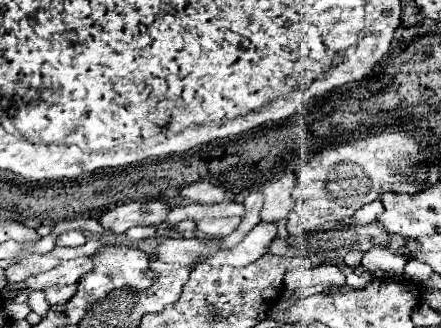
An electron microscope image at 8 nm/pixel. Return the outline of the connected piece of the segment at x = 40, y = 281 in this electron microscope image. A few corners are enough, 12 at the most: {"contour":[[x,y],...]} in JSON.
{"contour":[[93,255],[61,261],[55,269],[33,275],[27,289],[77,283],[93,271]]}

